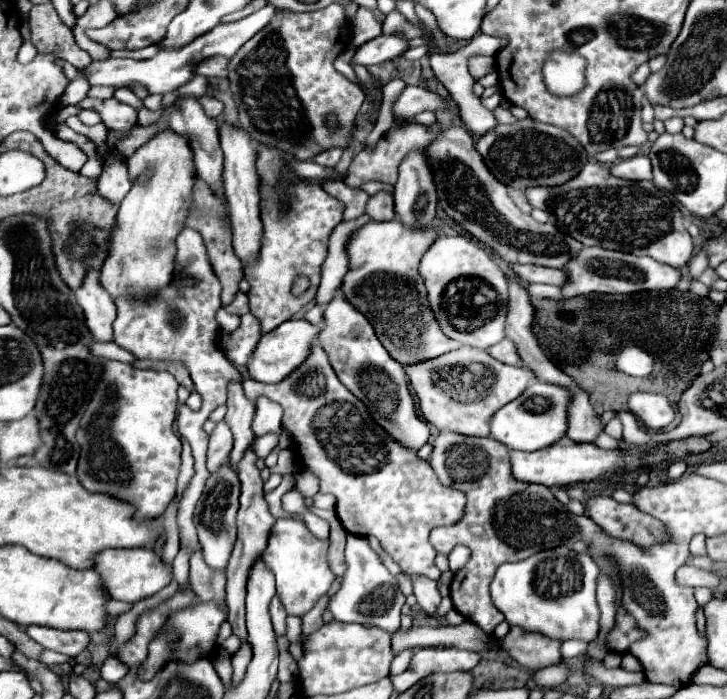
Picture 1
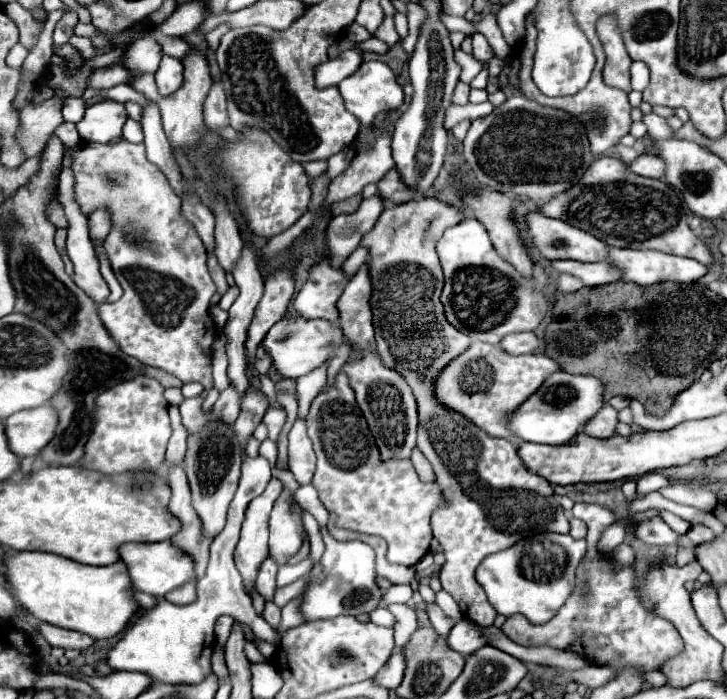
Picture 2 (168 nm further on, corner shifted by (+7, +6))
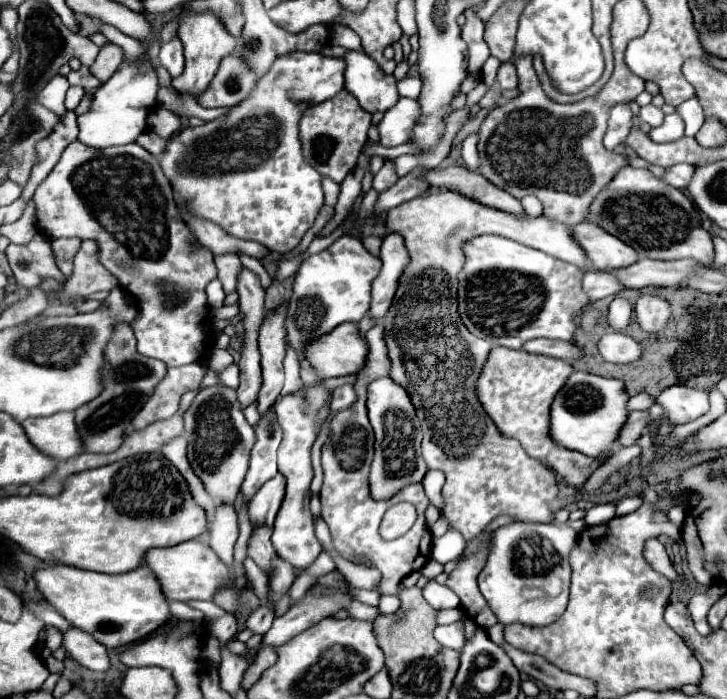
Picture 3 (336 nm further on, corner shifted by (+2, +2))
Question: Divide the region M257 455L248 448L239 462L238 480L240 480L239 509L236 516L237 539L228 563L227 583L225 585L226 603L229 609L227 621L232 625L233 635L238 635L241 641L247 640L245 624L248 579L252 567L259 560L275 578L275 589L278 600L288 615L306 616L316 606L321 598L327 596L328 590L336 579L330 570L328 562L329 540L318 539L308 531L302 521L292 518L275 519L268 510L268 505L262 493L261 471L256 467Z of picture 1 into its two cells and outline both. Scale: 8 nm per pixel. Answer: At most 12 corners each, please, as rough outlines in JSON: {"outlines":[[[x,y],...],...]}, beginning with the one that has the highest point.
{"outlines":[[[257,455],[239,462],[237,539],[225,585],[227,621],[247,640],[248,579],[277,519]],[[276,520],[262,558],[288,615],[306,616],[336,579],[329,540]]]}

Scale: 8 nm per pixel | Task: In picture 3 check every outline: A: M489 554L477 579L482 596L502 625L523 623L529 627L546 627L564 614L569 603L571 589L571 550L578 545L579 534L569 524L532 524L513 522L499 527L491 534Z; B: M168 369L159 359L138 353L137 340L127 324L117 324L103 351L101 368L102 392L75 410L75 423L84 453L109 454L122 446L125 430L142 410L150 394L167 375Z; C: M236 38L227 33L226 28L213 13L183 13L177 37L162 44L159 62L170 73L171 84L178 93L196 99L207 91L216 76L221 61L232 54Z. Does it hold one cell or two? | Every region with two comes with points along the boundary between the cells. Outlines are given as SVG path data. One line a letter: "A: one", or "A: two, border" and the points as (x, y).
A: one
B: one
C: two, border (177, 35), (182, 45), (184, 67), (180, 74), (172, 78)

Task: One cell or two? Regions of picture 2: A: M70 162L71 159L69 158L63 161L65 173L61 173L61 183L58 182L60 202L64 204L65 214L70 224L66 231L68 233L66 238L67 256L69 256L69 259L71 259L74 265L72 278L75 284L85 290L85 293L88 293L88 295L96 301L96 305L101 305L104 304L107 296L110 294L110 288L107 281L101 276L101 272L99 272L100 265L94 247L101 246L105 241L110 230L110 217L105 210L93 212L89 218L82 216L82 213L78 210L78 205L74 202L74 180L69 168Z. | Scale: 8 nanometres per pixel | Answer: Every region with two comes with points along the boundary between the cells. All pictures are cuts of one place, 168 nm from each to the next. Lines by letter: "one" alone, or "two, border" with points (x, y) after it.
A: two, border (88, 218), (88, 236), (94, 246)

